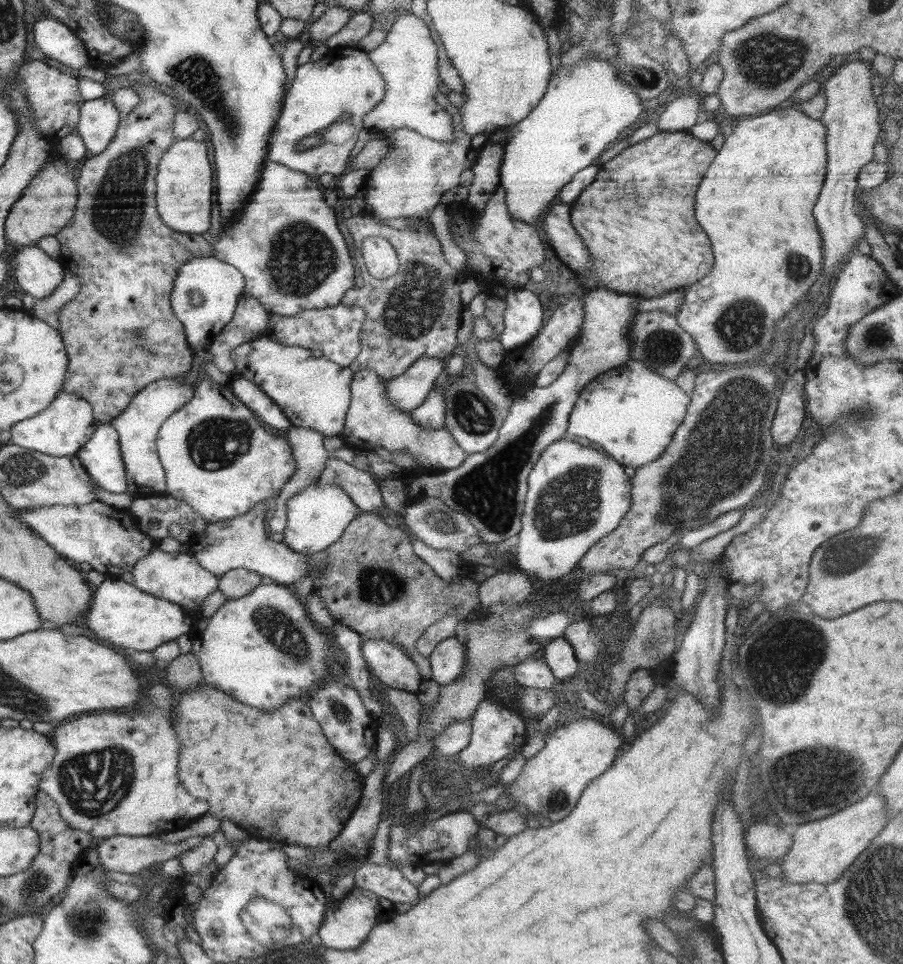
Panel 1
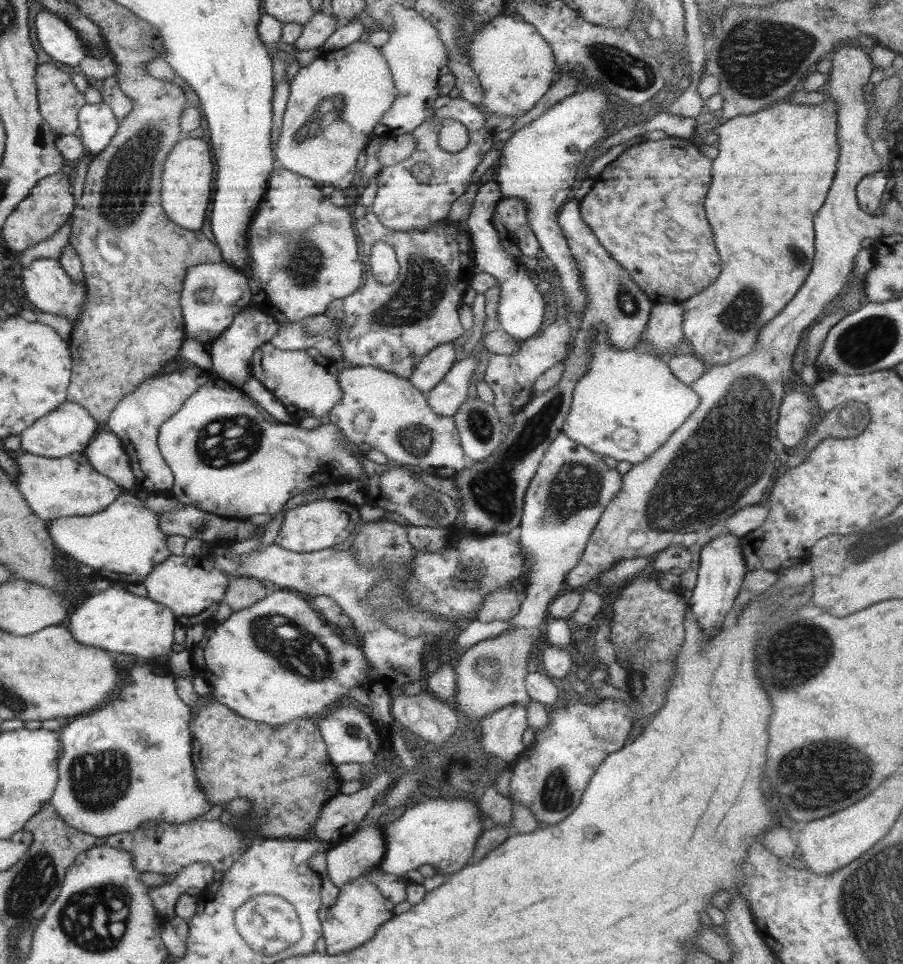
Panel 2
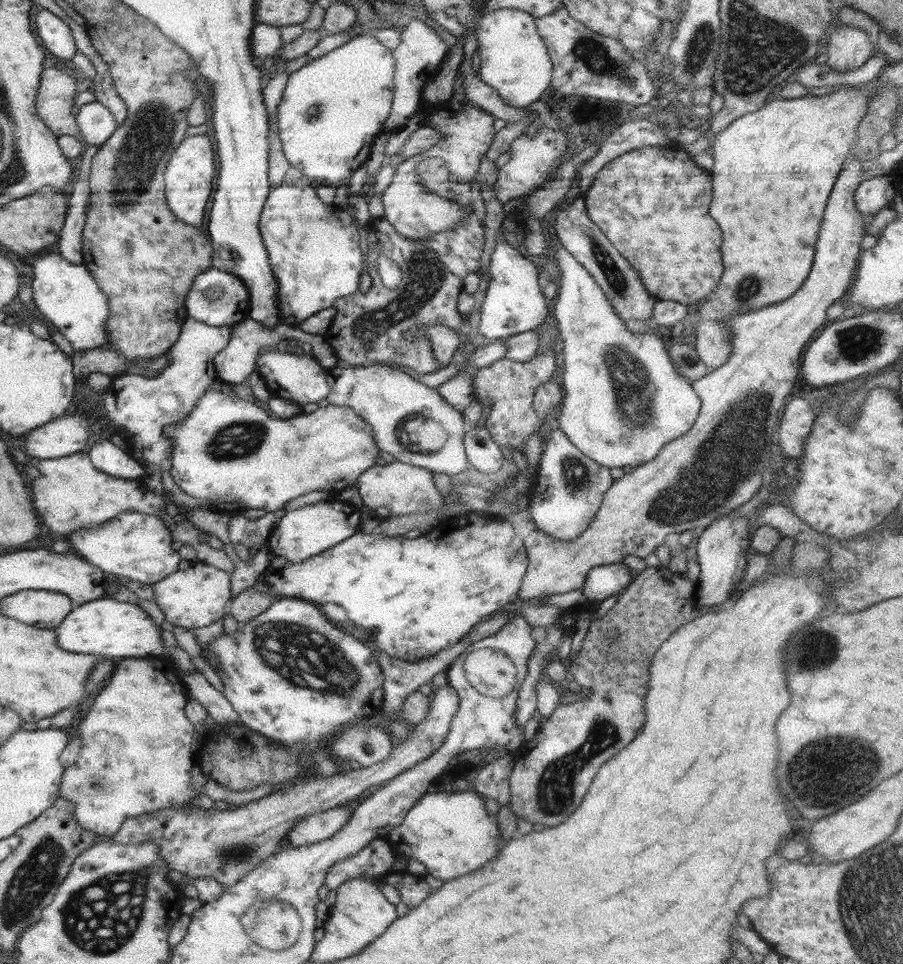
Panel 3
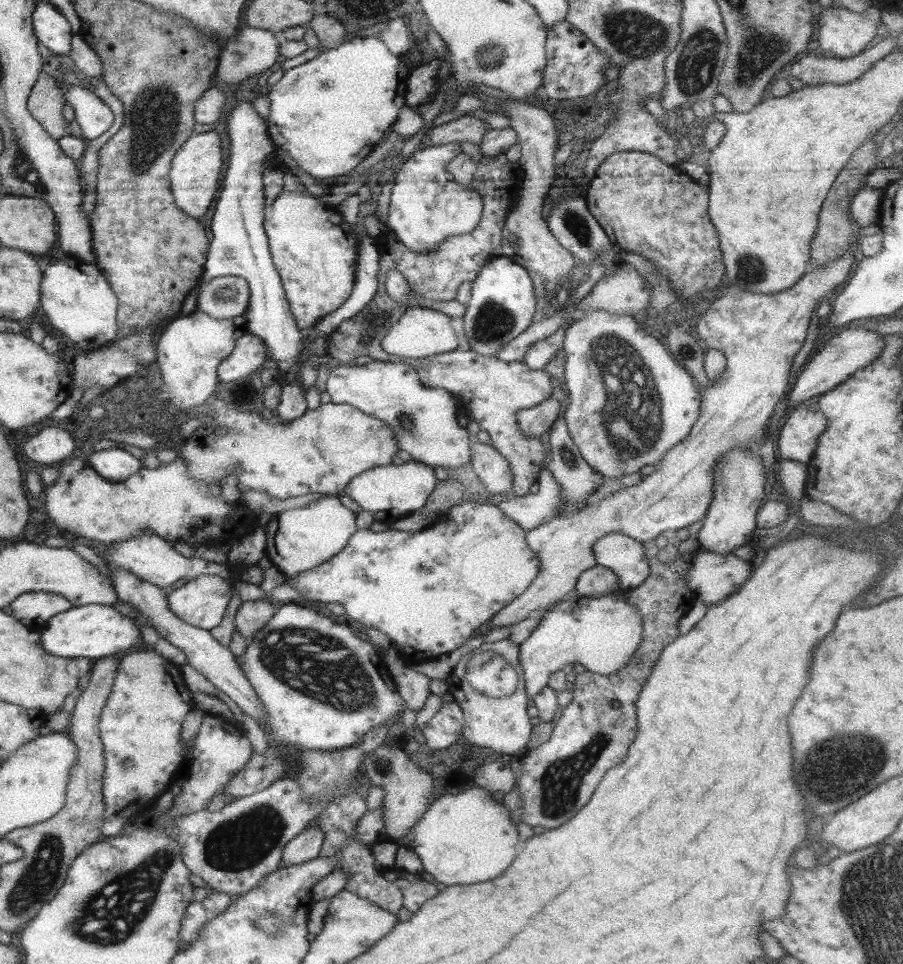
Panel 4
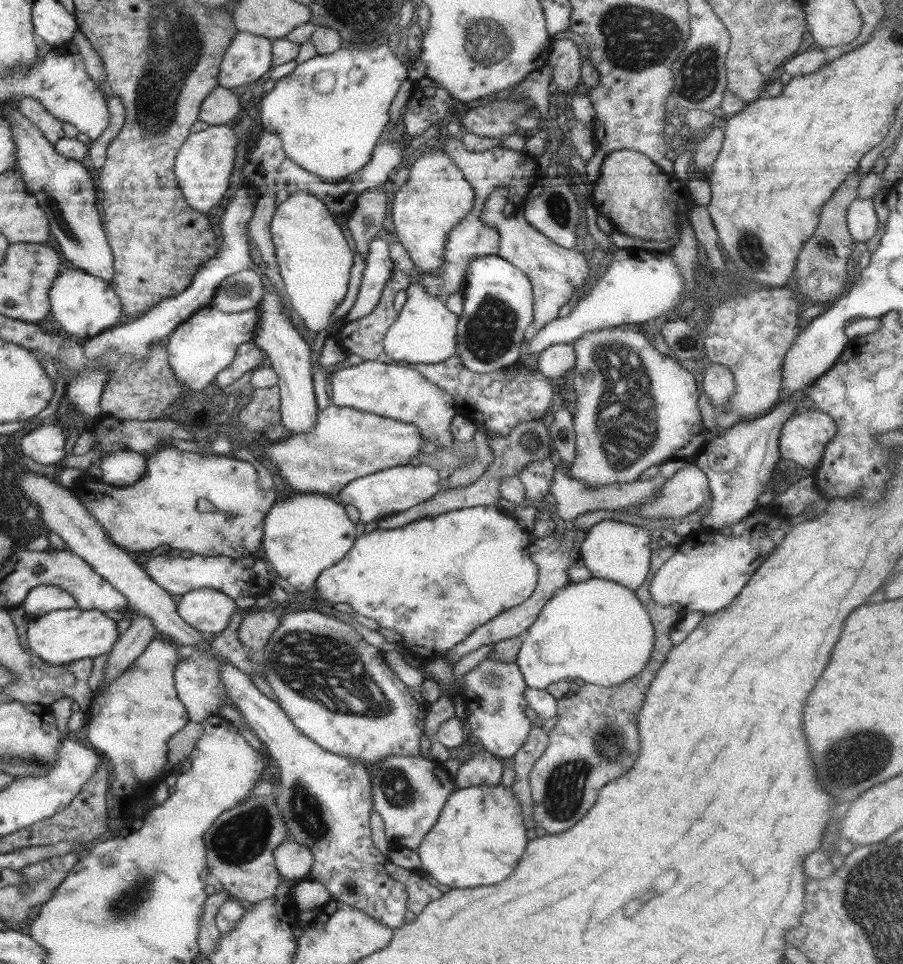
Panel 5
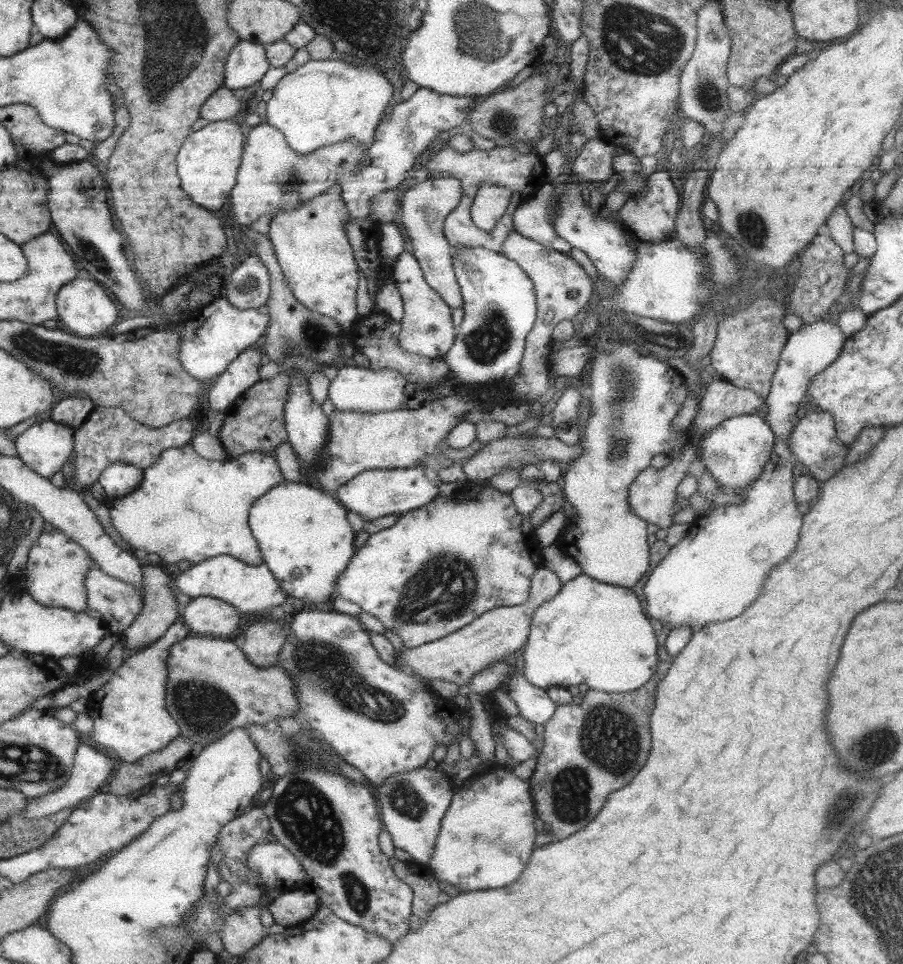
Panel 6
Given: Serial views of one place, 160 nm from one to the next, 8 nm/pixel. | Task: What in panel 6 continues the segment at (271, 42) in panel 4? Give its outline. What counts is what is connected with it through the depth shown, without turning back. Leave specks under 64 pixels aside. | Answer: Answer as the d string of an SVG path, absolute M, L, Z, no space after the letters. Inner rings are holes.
M239 40L227 56L223 86L232 90L252 86L270 67L264 46Z

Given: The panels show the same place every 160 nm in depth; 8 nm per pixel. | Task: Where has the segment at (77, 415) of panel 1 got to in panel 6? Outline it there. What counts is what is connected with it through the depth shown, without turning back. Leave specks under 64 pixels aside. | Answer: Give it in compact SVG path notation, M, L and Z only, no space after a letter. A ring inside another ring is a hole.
M44 416L15 440L21 462L44 478L60 472L68 458L74 456L75 429Z

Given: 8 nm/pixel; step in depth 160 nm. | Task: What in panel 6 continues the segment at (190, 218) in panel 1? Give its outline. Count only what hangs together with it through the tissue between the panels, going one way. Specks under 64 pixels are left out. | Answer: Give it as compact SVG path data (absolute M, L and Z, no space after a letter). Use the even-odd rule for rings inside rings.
M236 120L210 121L208 126L192 131L176 155L177 175L182 190L208 211L220 210L228 203L246 146L246 133L243 129L238 128Z

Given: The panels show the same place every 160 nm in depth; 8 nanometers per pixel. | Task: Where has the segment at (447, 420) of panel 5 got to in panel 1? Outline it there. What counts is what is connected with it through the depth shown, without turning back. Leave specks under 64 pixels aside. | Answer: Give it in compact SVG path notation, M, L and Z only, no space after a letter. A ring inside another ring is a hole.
M370 369L358 370L352 376L351 401L340 434L345 445L362 451L375 452L376 448L384 448L388 452L407 452L421 462L427 473L460 466L466 460L467 454L460 448L448 429L445 426L430 430L421 427L413 421L411 412L401 411L391 405L384 383L386 380Z

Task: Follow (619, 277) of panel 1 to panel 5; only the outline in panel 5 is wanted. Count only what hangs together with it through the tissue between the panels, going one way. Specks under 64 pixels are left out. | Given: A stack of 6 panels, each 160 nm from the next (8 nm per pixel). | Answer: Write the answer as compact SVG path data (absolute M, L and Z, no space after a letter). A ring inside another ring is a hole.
M620 149L605 155L602 161L600 178L593 183L593 191L590 195L593 204L599 214L608 217L624 234L630 238L640 238L640 240L650 240L650 242L670 242L674 240L676 244L680 242L680 229L682 223L680 216L689 216L689 210L696 205L690 196L687 185L682 185L674 175L666 174L651 158L635 150Z

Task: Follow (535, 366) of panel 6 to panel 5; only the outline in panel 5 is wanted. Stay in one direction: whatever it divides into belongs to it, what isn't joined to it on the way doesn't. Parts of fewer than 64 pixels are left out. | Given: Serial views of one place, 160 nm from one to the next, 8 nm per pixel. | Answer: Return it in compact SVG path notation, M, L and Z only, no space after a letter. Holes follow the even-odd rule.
M500 188L489 194L480 218L484 224L493 226L499 233L500 247L497 256L514 264L529 280L533 288L533 324L536 330L558 318L562 306L570 302L572 294L584 286L589 277L590 266L587 259L574 249L564 249L544 236L537 228L530 226L524 218L523 208L507 218L503 210L508 202L508 190Z

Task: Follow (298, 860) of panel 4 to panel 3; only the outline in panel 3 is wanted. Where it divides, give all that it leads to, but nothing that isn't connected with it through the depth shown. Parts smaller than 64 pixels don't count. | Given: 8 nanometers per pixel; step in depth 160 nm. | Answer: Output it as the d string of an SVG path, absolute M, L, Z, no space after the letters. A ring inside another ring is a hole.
M351 801L296 823L290 829L288 843L291 846L306 846L330 838L344 826L357 804Z

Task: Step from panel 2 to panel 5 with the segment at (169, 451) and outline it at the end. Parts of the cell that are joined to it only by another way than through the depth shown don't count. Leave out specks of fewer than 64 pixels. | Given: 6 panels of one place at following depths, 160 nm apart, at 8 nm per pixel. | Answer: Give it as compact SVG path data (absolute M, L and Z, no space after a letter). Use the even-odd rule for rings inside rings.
M331 404L328 408L317 412L316 426L310 432L287 434L278 442L263 439L260 445L264 447L261 451L276 463L280 476L288 482L288 486L294 489L294 492L332 496L332 494L338 494L355 478L393 466L408 465L412 458L420 454L423 442L419 428L407 422L362 412L348 406Z

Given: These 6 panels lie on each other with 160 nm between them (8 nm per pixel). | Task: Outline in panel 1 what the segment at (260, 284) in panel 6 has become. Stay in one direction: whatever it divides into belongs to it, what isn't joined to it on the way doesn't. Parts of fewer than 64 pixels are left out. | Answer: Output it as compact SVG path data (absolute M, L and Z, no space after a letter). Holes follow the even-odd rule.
M196 258L180 266L171 292L173 314L183 324L190 348L208 348L236 313L238 298L243 296L245 282L242 274L227 262L216 258Z

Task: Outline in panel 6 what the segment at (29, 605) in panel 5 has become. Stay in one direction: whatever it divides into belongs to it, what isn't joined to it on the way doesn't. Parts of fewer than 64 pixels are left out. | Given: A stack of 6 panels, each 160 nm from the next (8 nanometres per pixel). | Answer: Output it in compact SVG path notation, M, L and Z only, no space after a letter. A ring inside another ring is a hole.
M56 527L49 532L43 530L28 553L25 590L36 602L44 606L88 612L85 578L93 565L96 566L91 554L64 531Z

